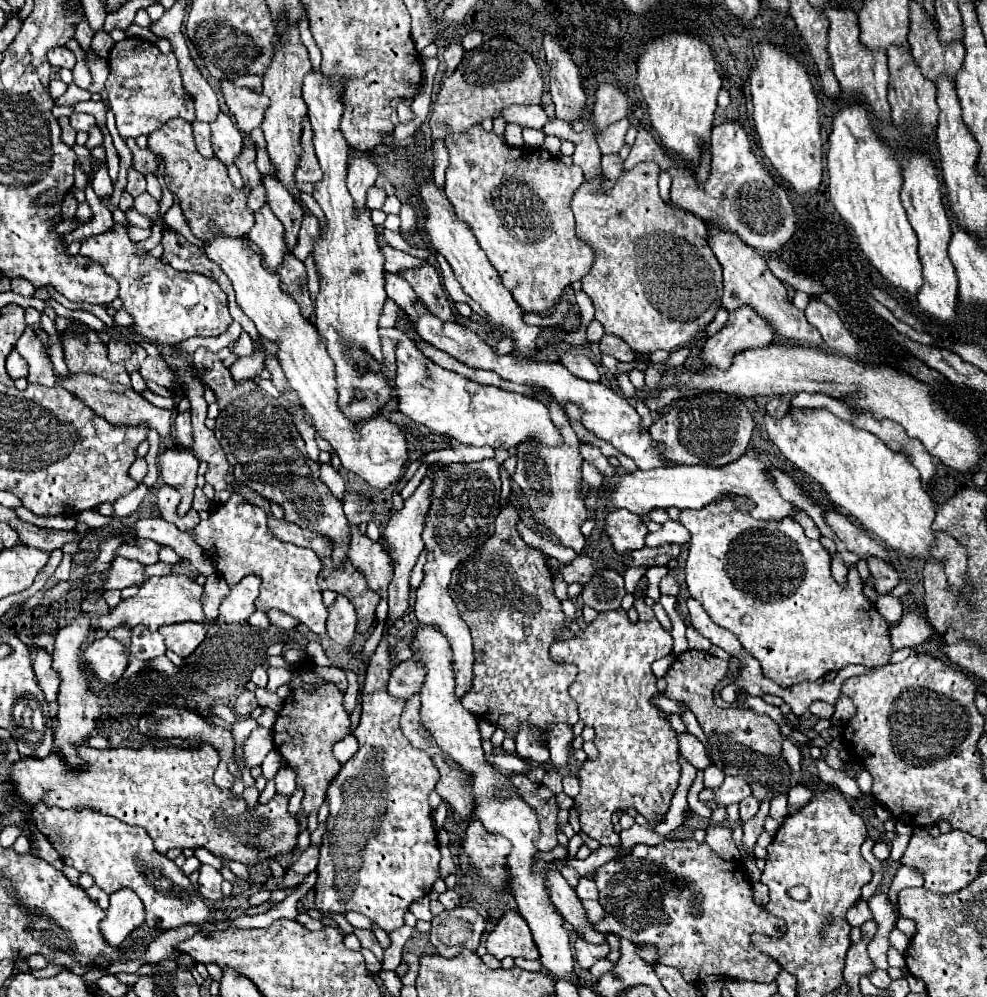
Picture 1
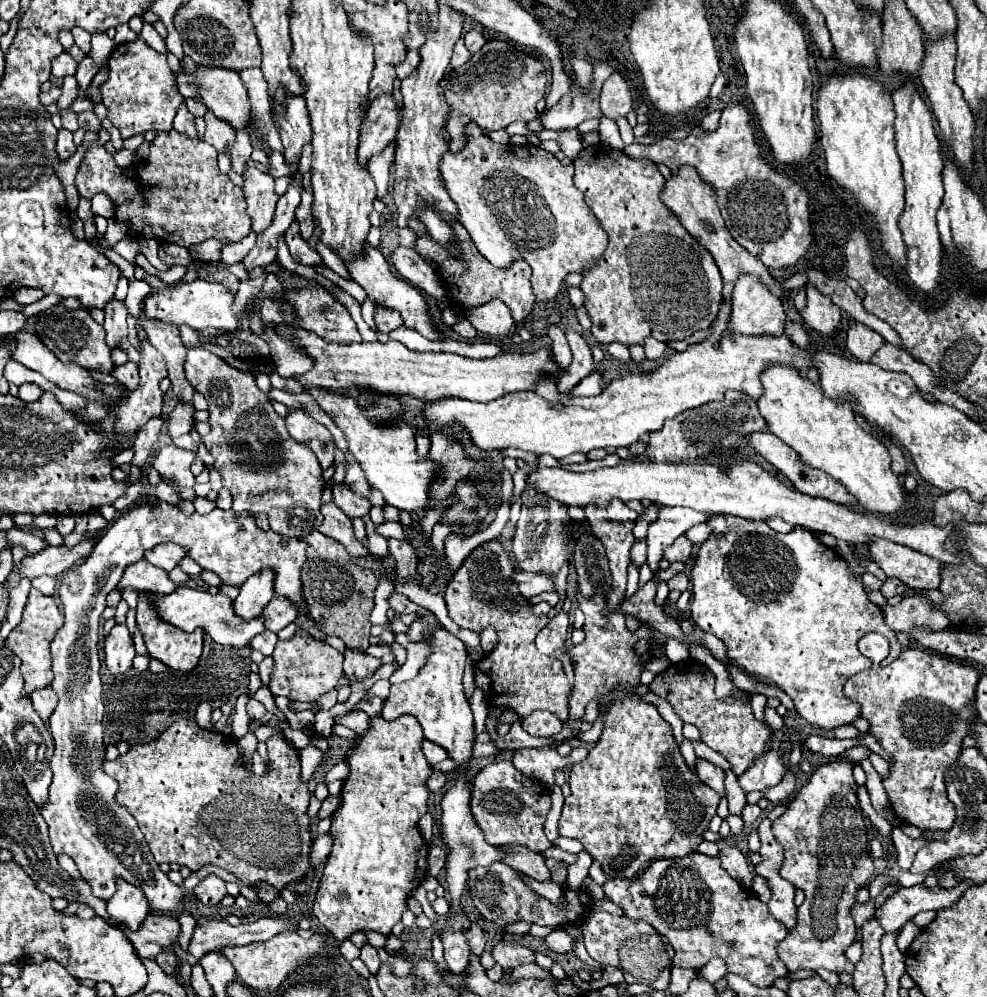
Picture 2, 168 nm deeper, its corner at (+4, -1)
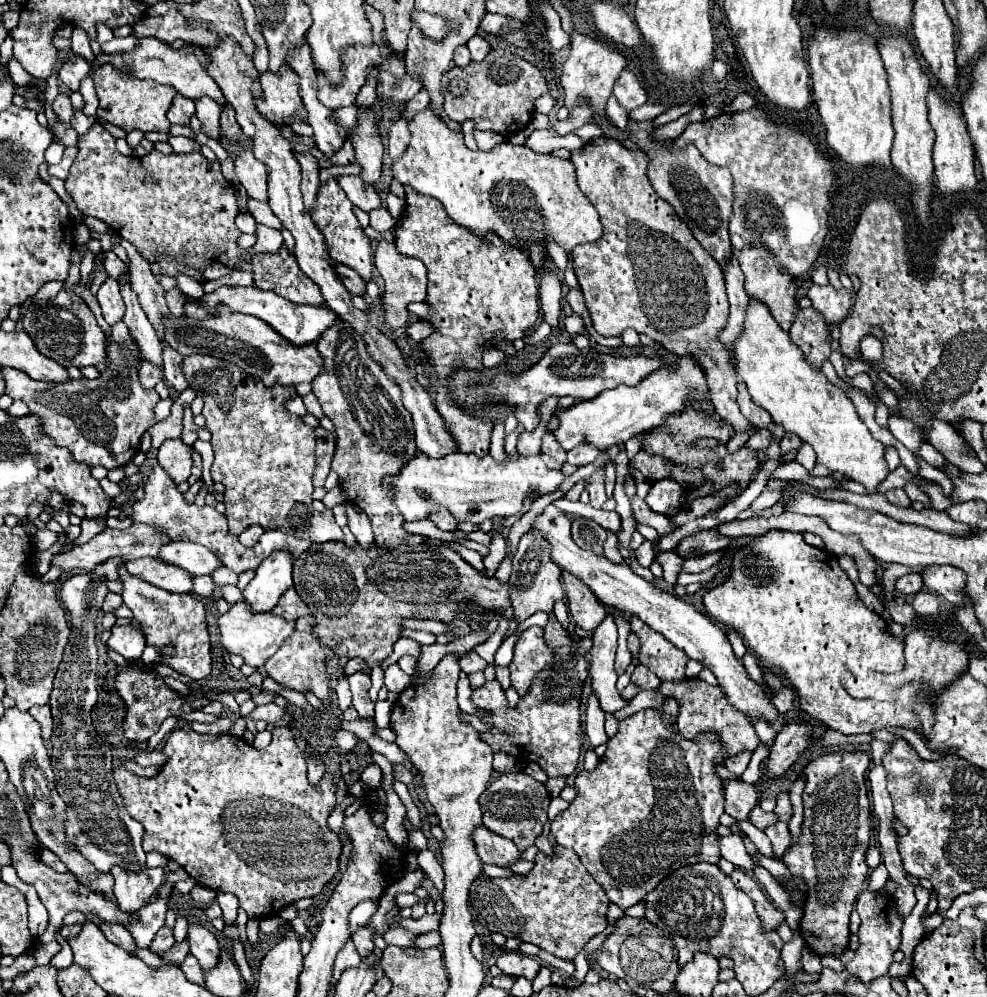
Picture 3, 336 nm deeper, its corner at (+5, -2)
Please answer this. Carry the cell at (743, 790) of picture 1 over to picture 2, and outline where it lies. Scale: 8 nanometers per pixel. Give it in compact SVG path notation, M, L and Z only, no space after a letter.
M768 751L762 753L762 757L758 757L758 761L744 775L738 777L738 785L744 793L762 791L766 787L778 785L782 777L784 777L784 763L780 761L780 755L776 751Z

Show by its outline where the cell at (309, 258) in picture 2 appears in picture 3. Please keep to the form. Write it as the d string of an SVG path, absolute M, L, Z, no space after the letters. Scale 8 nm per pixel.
M335 264L335 270L337 270L341 282L345 284L345 288L351 294L355 294L355 296L363 296L365 294L365 286L367 284L365 284L365 280L355 270L351 270L349 266L343 266L343 264Z

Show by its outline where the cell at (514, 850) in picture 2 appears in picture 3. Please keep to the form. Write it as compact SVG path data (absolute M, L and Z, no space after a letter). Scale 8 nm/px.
M477 826L473 830L473 842L477 846L477 856L485 864L495 866L509 866L515 860L519 860L519 850L513 842L507 838L501 838L499 834L493 834L491 830L485 830L485 826Z

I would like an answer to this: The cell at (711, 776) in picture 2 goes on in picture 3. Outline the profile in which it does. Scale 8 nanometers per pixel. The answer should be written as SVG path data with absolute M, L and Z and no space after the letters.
M723 782L725 784L725 812L735 820L749 820L749 812L757 804L757 792L747 782Z

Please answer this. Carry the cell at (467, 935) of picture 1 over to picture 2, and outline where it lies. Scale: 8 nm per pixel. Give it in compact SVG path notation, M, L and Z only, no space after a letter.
M474 921L470 923L470 929L466 929L466 939L468 939L470 949L476 955L480 955L484 951L484 933L482 933L482 929L480 929L478 923L474 923Z

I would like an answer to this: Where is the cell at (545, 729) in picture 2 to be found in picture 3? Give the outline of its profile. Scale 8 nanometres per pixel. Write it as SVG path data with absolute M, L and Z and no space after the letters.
M555 602L553 612L561 626L567 630L571 642L555 652L553 666L541 670L541 674L533 678L533 686L525 696L519 698L517 706L509 706L509 702L505 700L505 690L497 680L489 680L481 688L473 690L471 702L479 710L489 712L489 716L483 718L489 730L481 732L481 738L491 746L493 752L505 752L523 760L527 758L529 762L539 764L547 776L569 778L575 774L584 743L579 704L583 684L589 678L589 664L585 660L585 650L581 648L581 638L571 632L573 624L565 602Z

